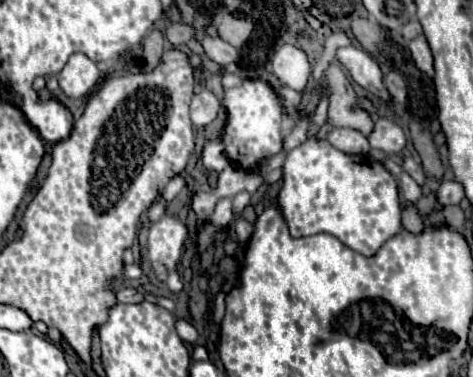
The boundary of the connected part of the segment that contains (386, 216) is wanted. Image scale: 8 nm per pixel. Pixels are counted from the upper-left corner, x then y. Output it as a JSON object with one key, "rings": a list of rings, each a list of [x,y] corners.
{"rings":[[[318,138],[306,140],[288,154],[278,204],[294,238],[328,232],[364,256],[378,252],[402,228],[396,178],[378,160],[340,152]]]}

